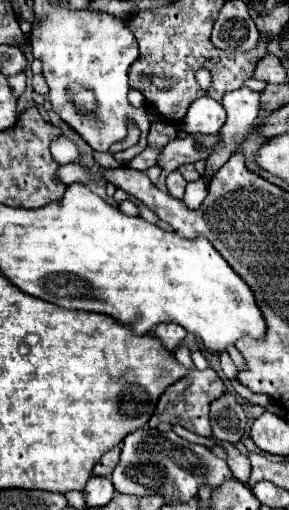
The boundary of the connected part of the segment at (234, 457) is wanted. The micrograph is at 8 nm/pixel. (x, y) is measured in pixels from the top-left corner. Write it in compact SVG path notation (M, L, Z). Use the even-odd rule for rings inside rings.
M216 440L216 444L218 444L220 448L224 448L224 452L226 452L226 456L228 456L226 462L228 462L228 466L230 466L234 478L238 478L240 482L246 482L246 480L250 478L250 472L252 472L250 460L248 460L246 456L242 456L242 454L238 452L238 448L236 448L234 444L230 444L230 442L220 442L220 440Z

